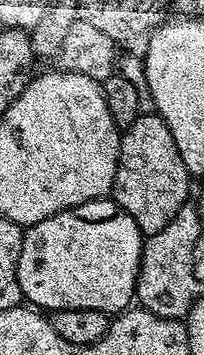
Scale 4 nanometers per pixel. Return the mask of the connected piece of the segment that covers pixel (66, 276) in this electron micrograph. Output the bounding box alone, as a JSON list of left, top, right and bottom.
[17,199,145,315]

